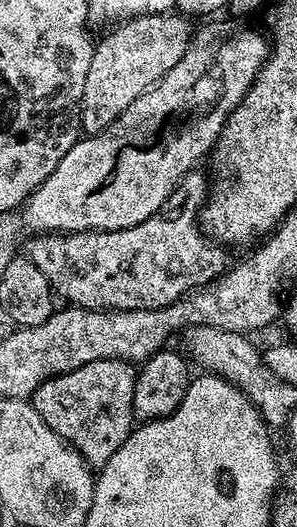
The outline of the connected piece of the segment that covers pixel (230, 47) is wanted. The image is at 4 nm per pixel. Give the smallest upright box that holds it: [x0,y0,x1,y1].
[21,19,269,233]

